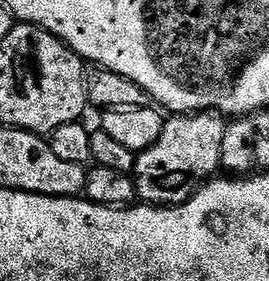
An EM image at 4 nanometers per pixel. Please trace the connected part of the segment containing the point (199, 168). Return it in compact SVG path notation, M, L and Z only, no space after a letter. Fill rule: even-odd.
M210 111L172 114L164 122L161 137L157 137L149 149L140 151L135 156L133 178L136 196L144 204L153 207L178 207L180 203L192 199L196 191L220 170L221 141L225 141L227 124L228 120L224 116Z

